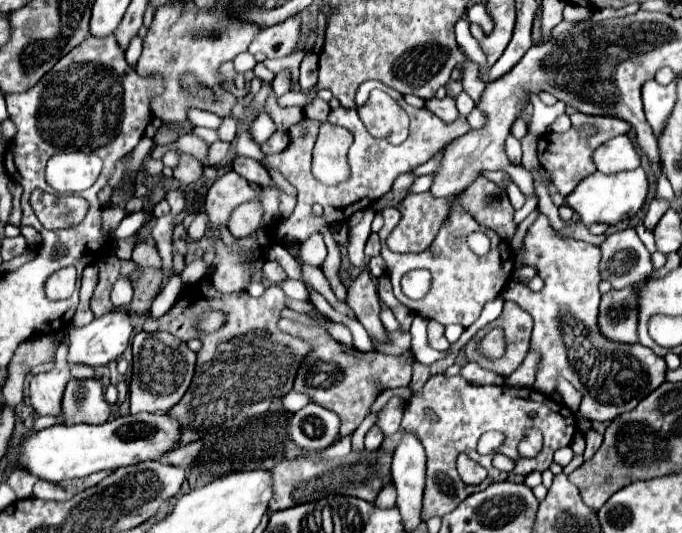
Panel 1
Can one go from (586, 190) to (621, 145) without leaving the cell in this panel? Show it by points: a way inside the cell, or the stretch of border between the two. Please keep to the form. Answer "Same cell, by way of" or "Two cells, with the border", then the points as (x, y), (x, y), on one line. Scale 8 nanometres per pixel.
Two cells, with the border (597, 171), (600, 171), (601, 173), (608, 175), (615, 174), (616, 172), (632, 171), (636, 168), (643, 166)

